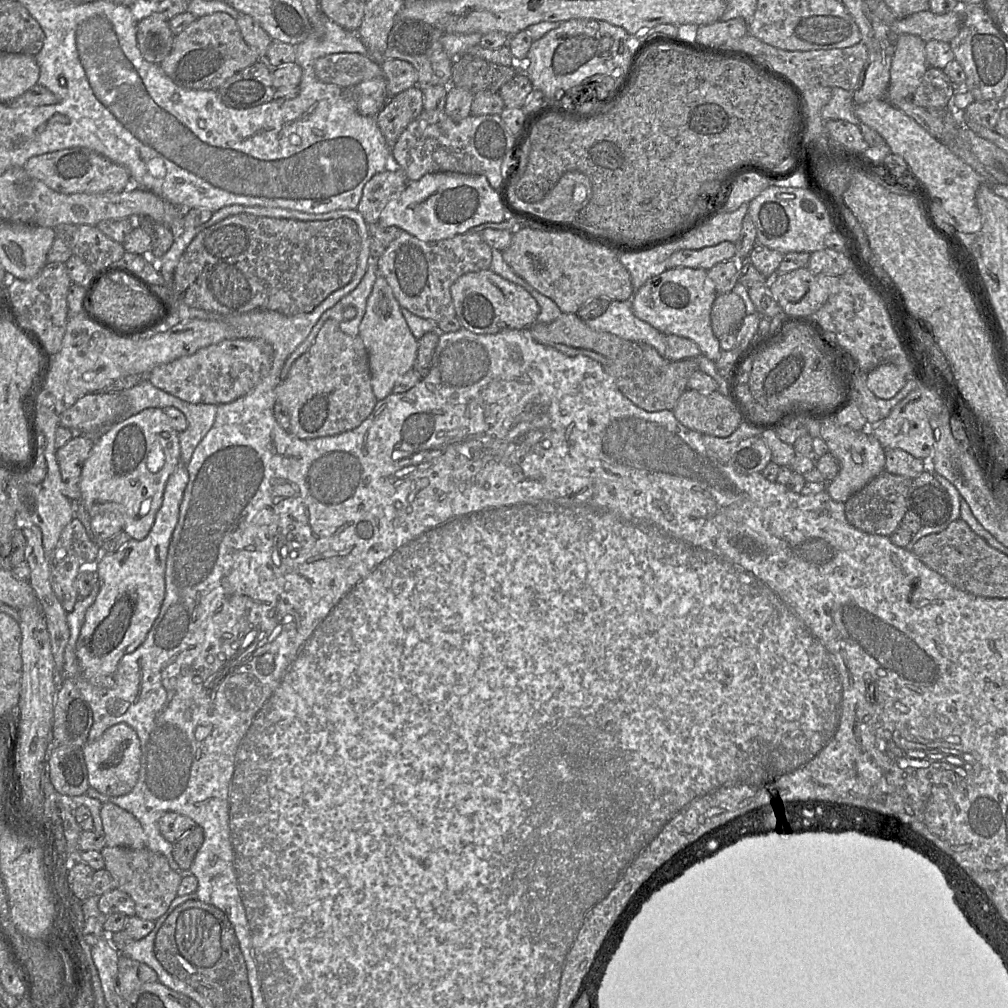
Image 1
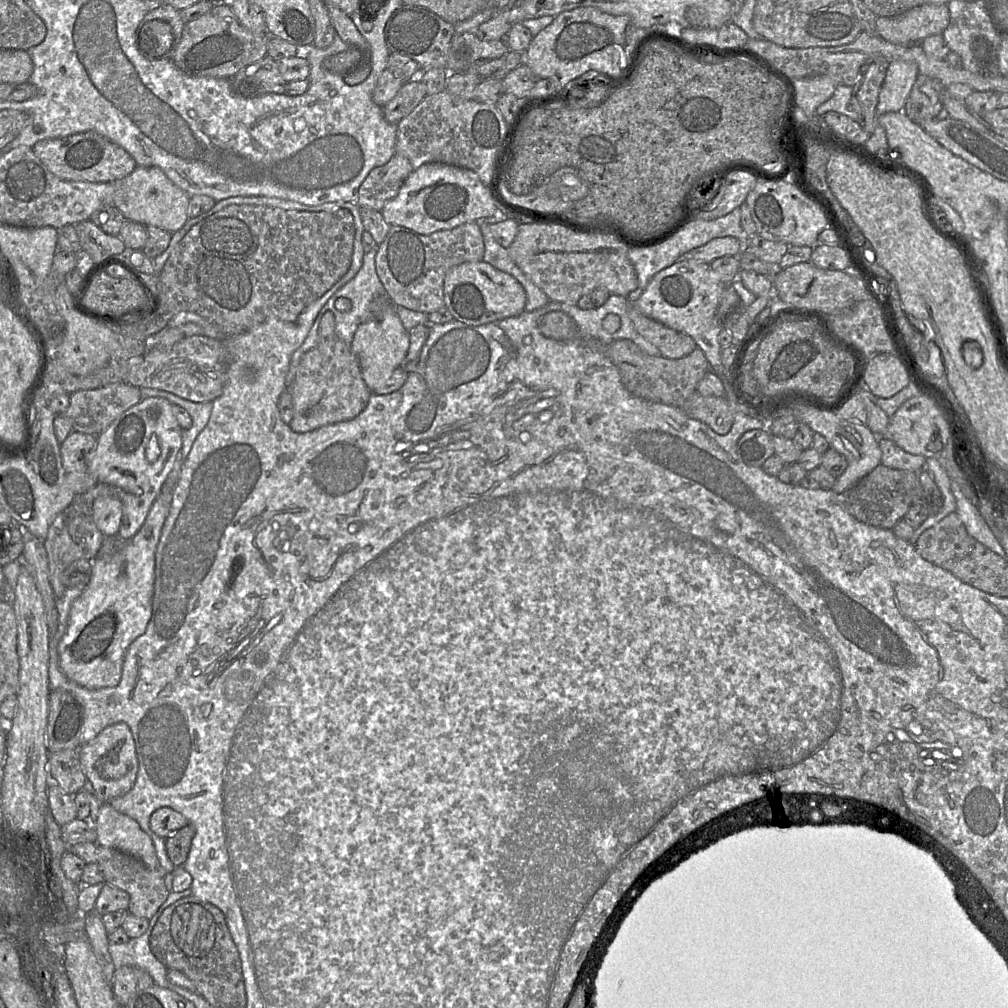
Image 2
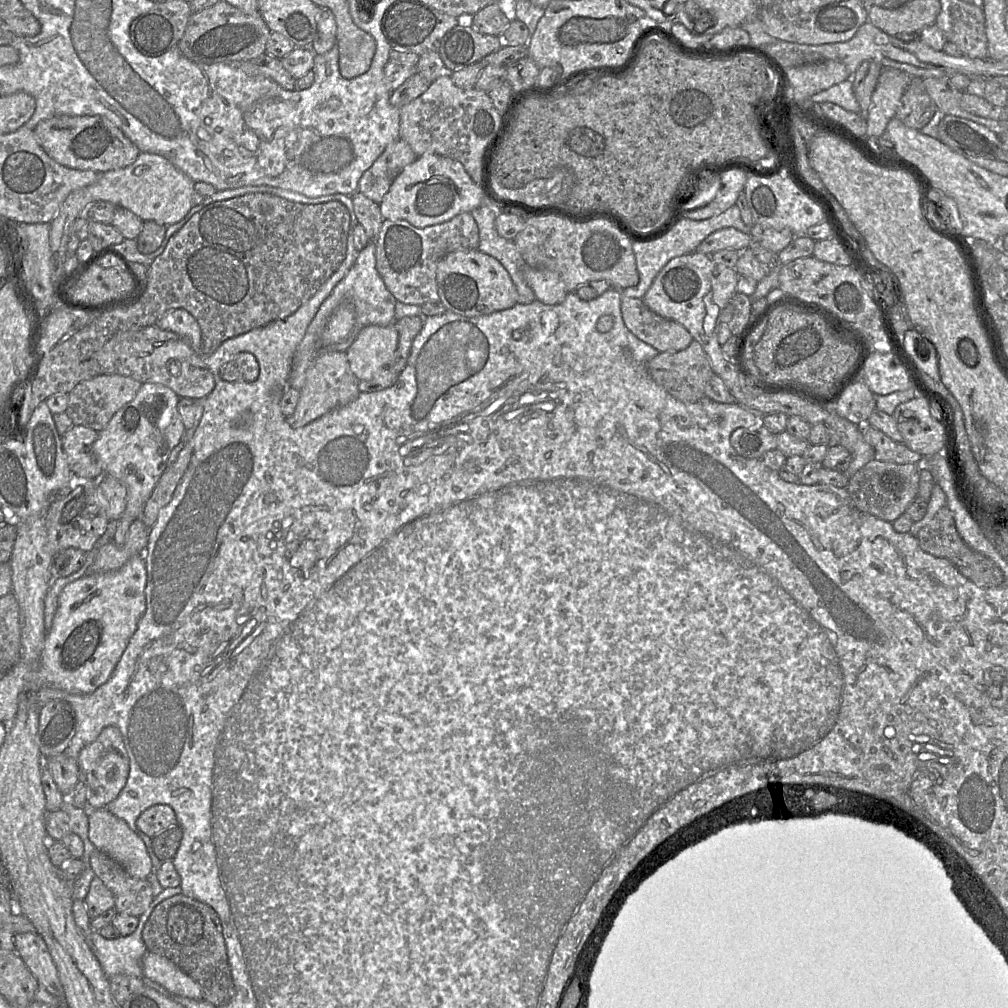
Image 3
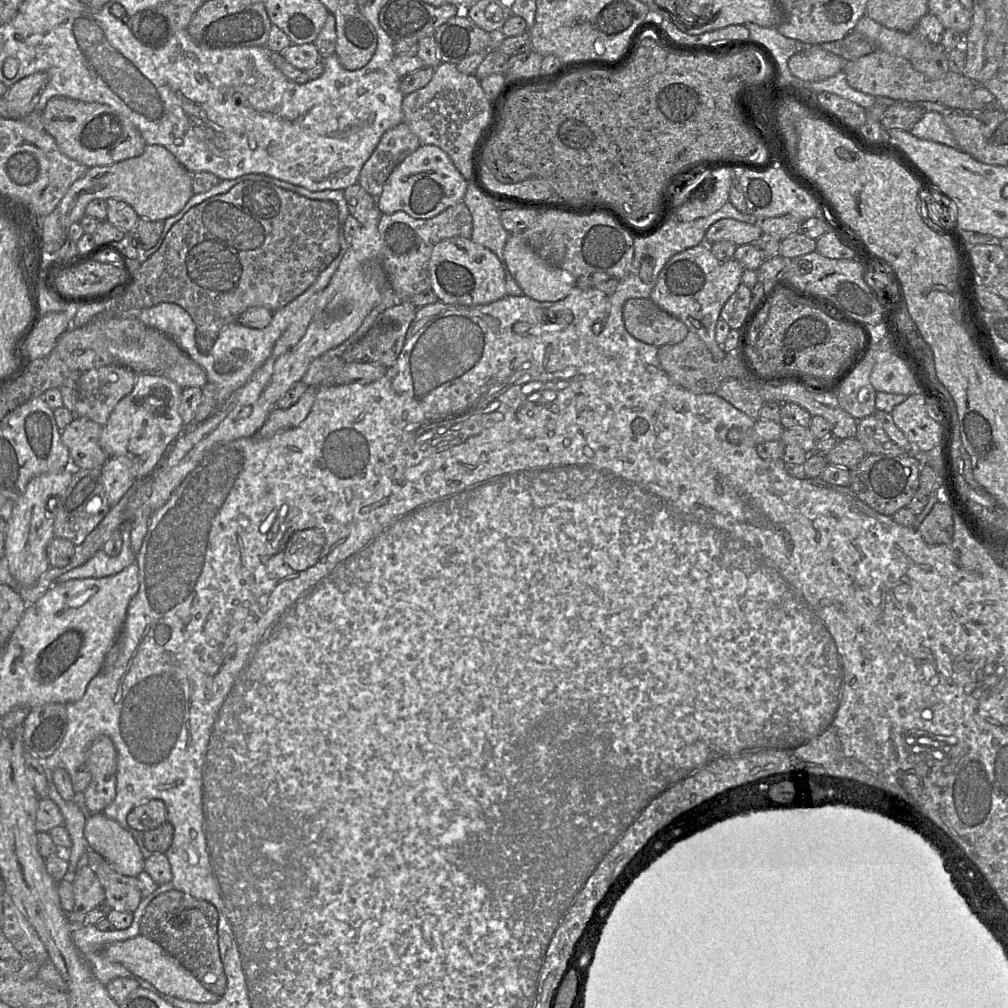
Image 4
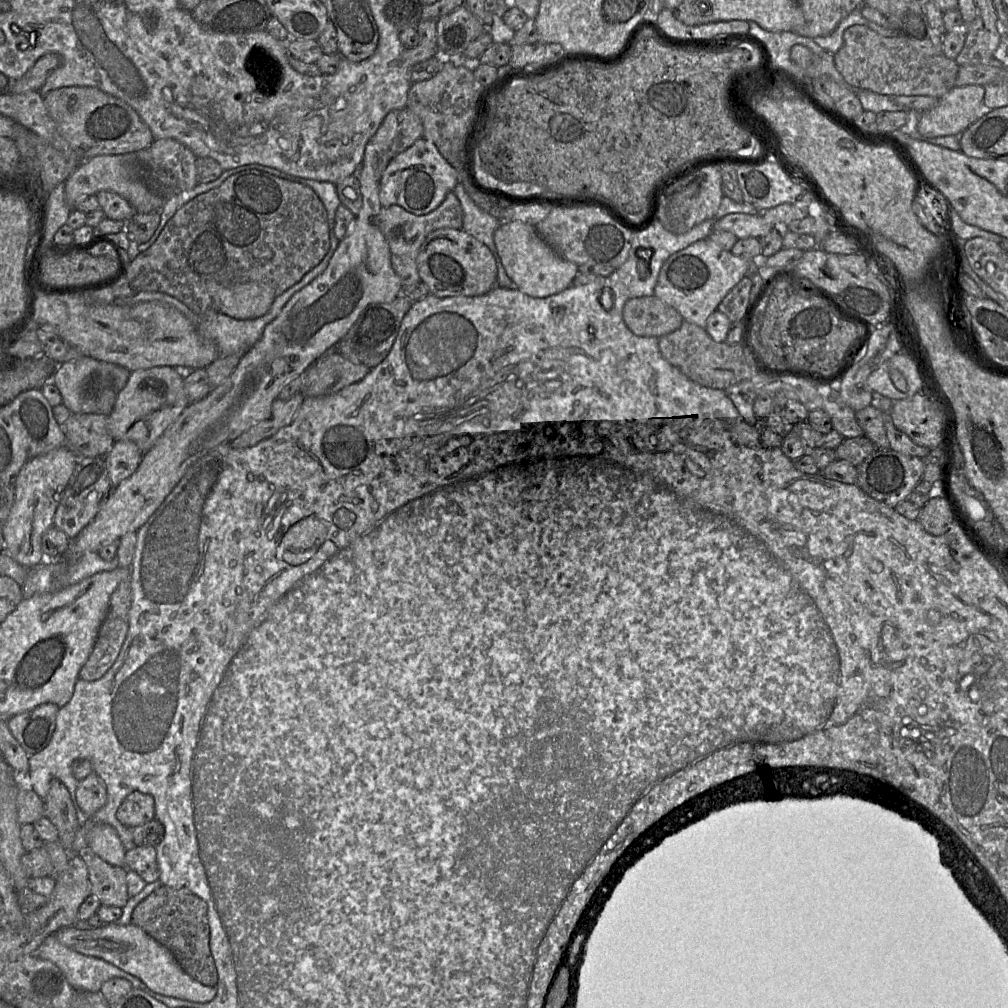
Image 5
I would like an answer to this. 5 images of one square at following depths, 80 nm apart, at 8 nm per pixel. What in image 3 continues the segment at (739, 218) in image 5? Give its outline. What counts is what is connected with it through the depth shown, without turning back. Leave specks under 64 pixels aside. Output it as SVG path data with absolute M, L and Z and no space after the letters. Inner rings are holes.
M728 227L710 234L698 245L695 251L711 257L713 253L724 249L742 252L750 246L751 242L750 234Z

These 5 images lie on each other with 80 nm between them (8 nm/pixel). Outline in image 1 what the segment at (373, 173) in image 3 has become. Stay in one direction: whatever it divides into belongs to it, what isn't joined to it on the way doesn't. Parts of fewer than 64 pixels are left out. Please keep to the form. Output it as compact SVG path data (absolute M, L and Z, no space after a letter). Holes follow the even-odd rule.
M401 168L375 174L364 186L357 210L368 224L379 221L386 205L406 189L408 178Z

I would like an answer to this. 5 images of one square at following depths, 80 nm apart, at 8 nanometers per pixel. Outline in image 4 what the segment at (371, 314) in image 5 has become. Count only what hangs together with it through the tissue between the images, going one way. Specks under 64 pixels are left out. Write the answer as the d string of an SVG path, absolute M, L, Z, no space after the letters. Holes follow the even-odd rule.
M399 301L383 311L367 332L372 341L372 358L369 362L386 368L396 362L417 310L410 301Z

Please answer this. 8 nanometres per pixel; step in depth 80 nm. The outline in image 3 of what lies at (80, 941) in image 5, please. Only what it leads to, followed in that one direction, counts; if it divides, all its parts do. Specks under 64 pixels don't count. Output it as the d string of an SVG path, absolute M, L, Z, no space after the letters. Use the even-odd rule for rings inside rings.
M148 951L142 958L142 968L147 978L169 992L194 1000L203 999L200 985L171 960Z

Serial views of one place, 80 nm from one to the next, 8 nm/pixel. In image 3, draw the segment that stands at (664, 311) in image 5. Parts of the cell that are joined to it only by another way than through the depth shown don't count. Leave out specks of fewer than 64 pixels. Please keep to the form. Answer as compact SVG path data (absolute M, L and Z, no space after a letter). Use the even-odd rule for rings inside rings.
M622 297L621 312L626 327L659 352L683 350L694 339L683 325L652 311L642 298Z

